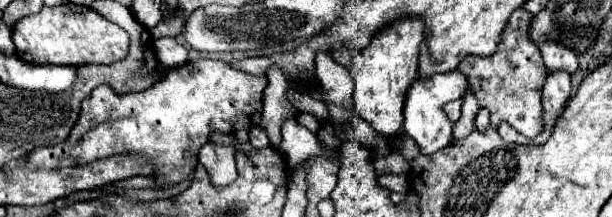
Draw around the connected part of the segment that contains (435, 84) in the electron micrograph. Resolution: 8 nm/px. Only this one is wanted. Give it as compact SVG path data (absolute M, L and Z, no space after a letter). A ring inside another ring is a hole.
M458 69L448 73L435 74L430 79L416 79L416 83L412 83L408 97L406 97L406 105L404 105L406 119L404 119L402 131L404 131L404 135L414 139L414 143L418 145L422 155L432 155L452 143L452 123L448 121L442 107L448 101L460 99L466 89L468 89L468 77Z

